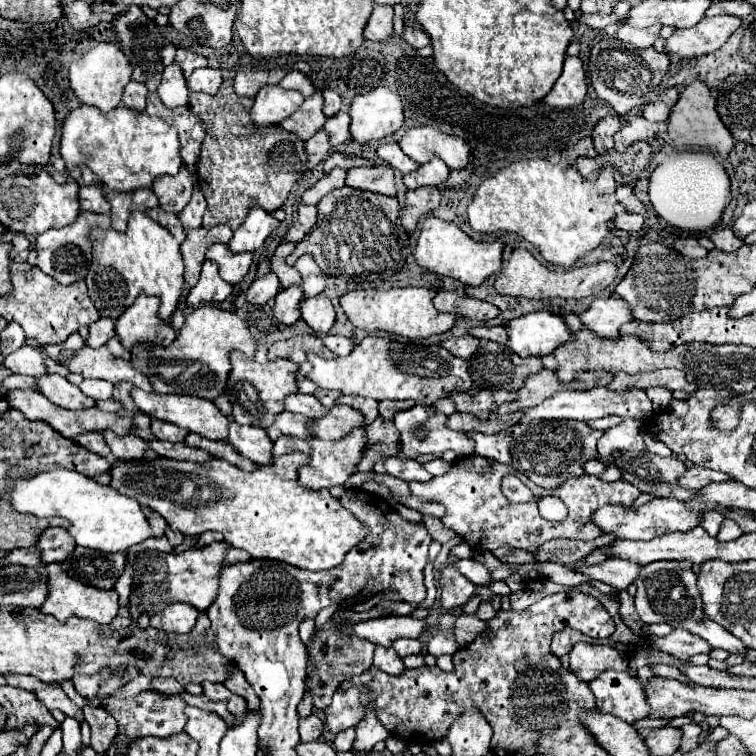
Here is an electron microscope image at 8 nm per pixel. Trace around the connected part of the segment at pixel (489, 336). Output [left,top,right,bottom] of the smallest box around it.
[469,326,507,344]

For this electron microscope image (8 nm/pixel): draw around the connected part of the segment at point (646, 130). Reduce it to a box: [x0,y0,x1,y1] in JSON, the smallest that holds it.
[615,118,666,153]

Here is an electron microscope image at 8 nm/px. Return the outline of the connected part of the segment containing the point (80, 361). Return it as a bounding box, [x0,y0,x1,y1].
[63,346,155,392]

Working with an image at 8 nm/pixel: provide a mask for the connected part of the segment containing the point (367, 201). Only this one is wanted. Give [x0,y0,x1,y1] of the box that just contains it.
[287,186,409,284]

